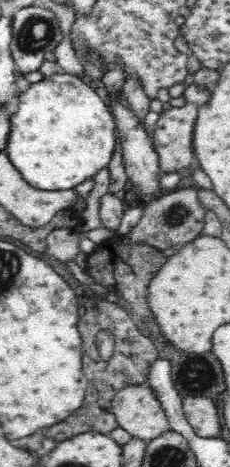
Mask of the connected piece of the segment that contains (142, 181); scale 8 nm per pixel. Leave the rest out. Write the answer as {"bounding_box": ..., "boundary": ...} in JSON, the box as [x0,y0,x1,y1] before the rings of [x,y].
{"bounding_box":[110,96,162,200],"boundary":[[[110,96],[110,104],[115,120],[117,120],[115,124],[117,124],[122,139],[123,163],[125,164],[127,178],[130,179],[135,189],[138,189],[142,200],[145,196],[149,196],[149,200],[152,200],[152,197],[156,196],[162,188],[160,184],[162,172],[159,169],[159,156],[152,147],[152,137],[148,137],[148,134],[144,131],[144,126],[140,125],[140,121],[136,121],[134,113],[127,106],[123,96],[120,96],[120,98]]]}

